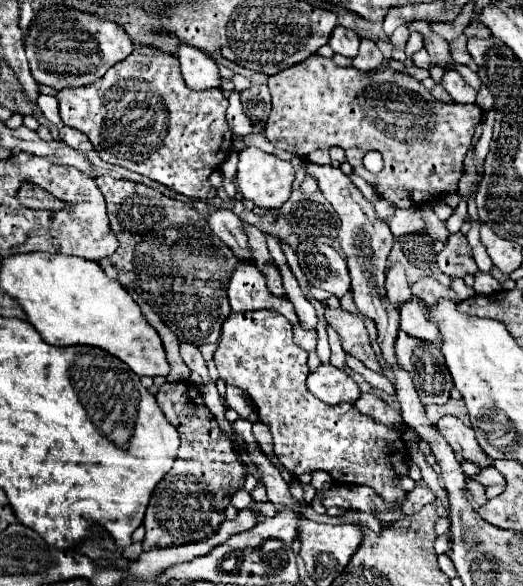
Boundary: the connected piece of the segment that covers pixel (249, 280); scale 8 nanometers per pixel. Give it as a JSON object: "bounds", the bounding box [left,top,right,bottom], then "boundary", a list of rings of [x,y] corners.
{"bounds":[228,261,298,323],"boundary":[[[238,261],[228,285],[228,299],[234,313],[276,309],[290,323],[298,323],[294,305],[288,297],[274,297],[266,287],[266,277],[254,261]]]}

